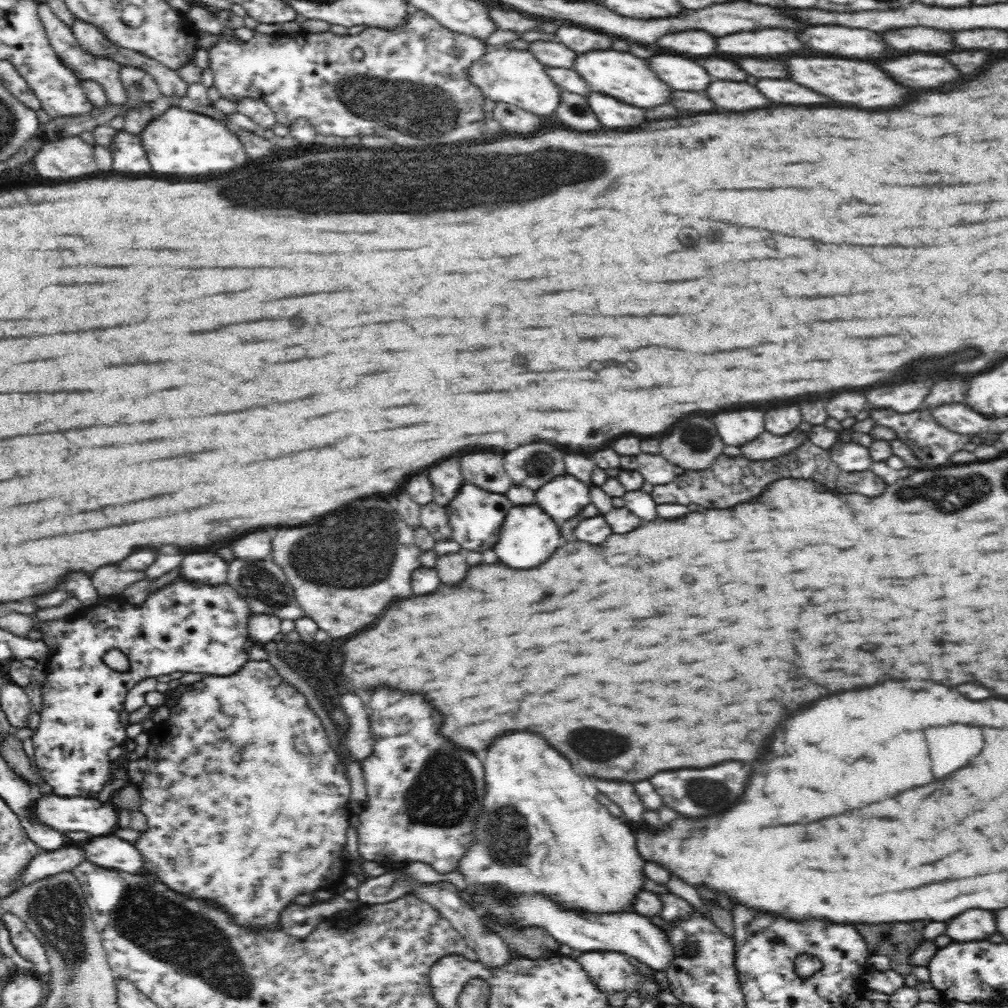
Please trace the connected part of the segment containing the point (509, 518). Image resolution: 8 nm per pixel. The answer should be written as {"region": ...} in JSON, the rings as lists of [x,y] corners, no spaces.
{"region":[[[532,504],[532,506],[516,506],[508,511],[502,524],[502,532],[492,552],[494,556],[498,556],[500,564],[508,568],[516,568],[516,570],[528,570],[528,568],[536,568],[546,558],[550,558],[550,554],[558,546],[560,546],[558,526],[550,518],[546,518],[538,506]]]}

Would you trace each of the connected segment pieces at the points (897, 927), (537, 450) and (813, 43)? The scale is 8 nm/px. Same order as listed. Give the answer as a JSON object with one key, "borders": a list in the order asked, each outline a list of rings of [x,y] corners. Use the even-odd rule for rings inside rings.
{"borders":[[[[882,922],[882,924],[858,924],[856,930],[864,934],[864,940],[872,954],[883,954],[891,959],[891,969],[901,975],[912,972],[914,966],[909,966],[907,956],[911,950],[925,940],[922,936],[922,922]]],[[[530,444],[530,446],[520,446],[516,450],[506,452],[504,454],[504,468],[510,474],[514,485],[523,486],[532,492],[536,492],[540,486],[552,482],[552,478],[566,474],[562,458],[564,458],[564,454],[550,444]]],[[[812,26],[798,34],[804,48],[822,54],[836,54],[848,58],[878,58],[886,50],[878,36],[862,28],[846,26]]]]}

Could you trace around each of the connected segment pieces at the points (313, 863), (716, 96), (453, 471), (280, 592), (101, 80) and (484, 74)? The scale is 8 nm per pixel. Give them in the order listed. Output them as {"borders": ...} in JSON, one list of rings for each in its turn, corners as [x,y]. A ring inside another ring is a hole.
{"borders":[[[[248,660],[235,674],[207,675],[200,682],[186,686],[172,703],[172,716],[163,723],[155,723],[152,736],[158,744],[162,742],[162,746],[147,748],[144,755],[148,766],[142,783],[137,787],[140,793],[139,809],[146,818],[146,828],[139,832],[138,840],[133,842],[134,848],[141,856],[146,874],[154,874],[158,882],[168,886],[176,894],[184,894],[192,900],[206,900],[210,904],[216,904],[218,908],[222,906],[220,910],[226,912],[236,926],[246,928],[250,932],[278,930],[280,916],[300,894],[316,890],[335,891],[344,884],[343,879],[350,862],[350,859],[344,856],[346,832],[349,818],[352,816],[348,805],[350,781],[338,756],[331,751],[320,719],[308,708],[306,698],[300,696],[295,687],[292,688],[290,683],[284,681],[267,660]]],[[[716,80],[716,82],[710,82],[704,92],[706,92],[706,98],[714,104],[714,108],[724,112],[752,110],[768,104],[768,100],[762,98],[762,94],[754,86],[744,82]]],[[[448,460],[448,462],[442,462],[440,466],[432,468],[430,482],[434,488],[434,501],[440,506],[447,507],[464,485],[458,460]]],[[[271,558],[254,560],[253,562],[234,560],[228,563],[228,572],[225,583],[235,590],[238,597],[248,602],[250,615],[269,614],[282,620],[298,620],[306,618],[306,611],[302,610],[296,602],[292,586],[285,580],[284,573],[280,571]]],[[[39,3],[37,11],[48,35],[48,40],[56,51],[56,55],[69,70],[72,70],[74,75],[80,78],[81,81],[92,80],[102,85],[107,94],[108,103],[113,106],[124,106],[124,104],[130,102],[126,91],[122,87],[122,83],[120,83],[120,65],[118,63],[114,62],[114,60],[94,57],[86,50],[82,50],[82,47],[74,38],[71,27],[60,20],[46,3]]],[[[500,47],[488,48],[484,56],[480,56],[468,66],[465,74],[468,82],[476,86],[484,98],[492,102],[514,105],[538,116],[546,116],[552,114],[560,102],[561,88],[550,81],[544,73],[544,68],[546,67],[540,65],[527,50]]]]}

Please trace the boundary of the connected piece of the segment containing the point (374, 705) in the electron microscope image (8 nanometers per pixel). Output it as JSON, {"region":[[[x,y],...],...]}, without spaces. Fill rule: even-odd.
{"region":[[[376,686],[364,706],[368,708],[373,745],[372,752],[359,761],[368,796],[356,828],[360,857],[379,863],[423,862],[440,874],[456,871],[464,854],[474,848],[476,824],[485,812],[486,783],[480,758],[440,734],[446,716],[424,694]]]}

